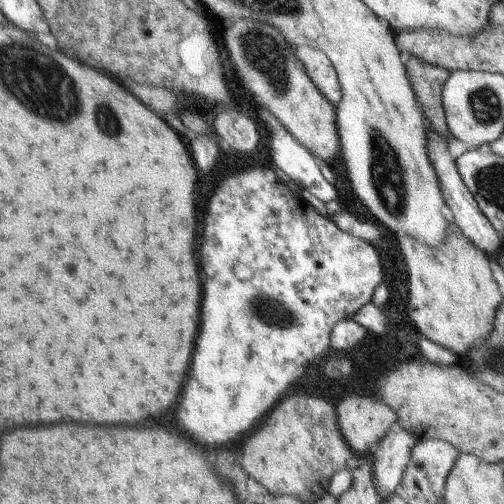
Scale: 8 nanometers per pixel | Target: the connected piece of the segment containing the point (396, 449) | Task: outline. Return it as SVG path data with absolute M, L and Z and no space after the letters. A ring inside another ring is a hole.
M398 426L386 434L372 457L373 473L380 498L400 490L401 480L410 462L412 449L418 439Z

